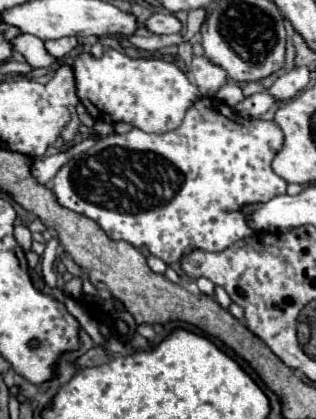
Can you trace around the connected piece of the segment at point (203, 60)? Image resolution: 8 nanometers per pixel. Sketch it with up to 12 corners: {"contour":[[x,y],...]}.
{"contour":[[193,57],[191,77],[203,97],[215,97],[227,73]]}

